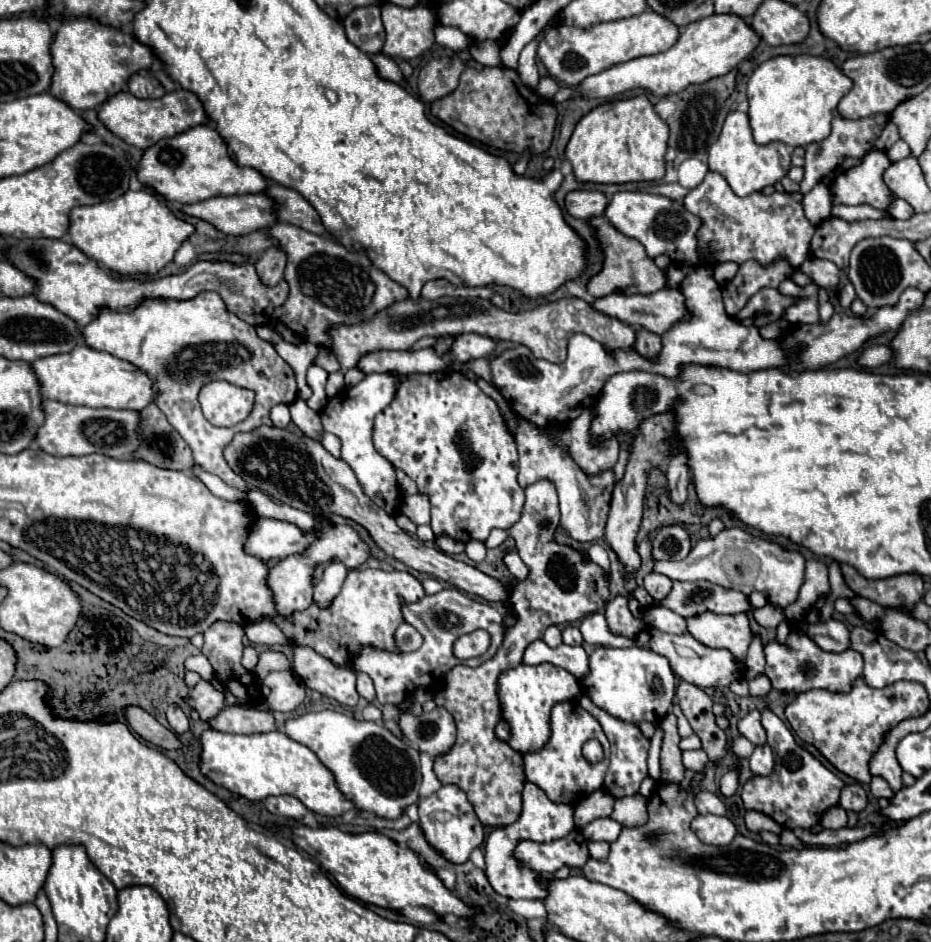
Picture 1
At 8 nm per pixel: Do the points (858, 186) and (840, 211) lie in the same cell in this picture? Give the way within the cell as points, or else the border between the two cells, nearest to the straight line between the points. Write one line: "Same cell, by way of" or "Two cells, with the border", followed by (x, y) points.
Two cells, with the border (833, 205), (845, 204), (859, 206), (869, 204), (874, 208), (878, 208), (878, 210), (888, 211)

